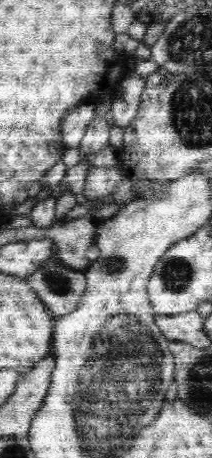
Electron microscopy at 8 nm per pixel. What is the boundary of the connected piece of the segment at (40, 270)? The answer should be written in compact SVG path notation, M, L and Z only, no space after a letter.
M55 256L49 258L45 263L41 263L27 280L31 289L39 295L41 302L47 306L48 311L57 314L56 317L59 317L59 314L67 315L68 312L75 311L80 298L83 298L84 290L87 290L85 273L61 264Z

